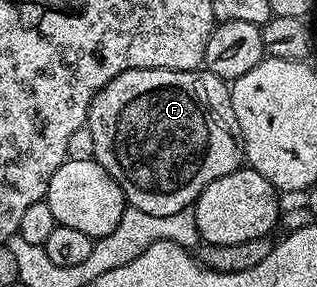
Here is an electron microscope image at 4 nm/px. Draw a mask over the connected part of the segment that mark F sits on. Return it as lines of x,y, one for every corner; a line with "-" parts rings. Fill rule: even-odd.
130,67
122,71
92,98
86,130
91,131
94,159
119,182
124,200
141,209
141,213
153,213
153,217
169,217
188,210
205,185
240,170
245,159
228,80
206,69
174,71

